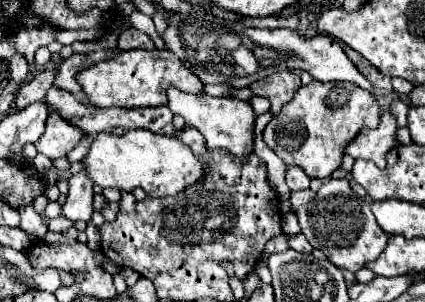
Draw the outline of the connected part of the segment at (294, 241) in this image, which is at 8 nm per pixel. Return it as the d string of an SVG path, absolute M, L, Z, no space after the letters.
M296 234L296 236L291 236L288 240L288 245L298 252L312 252L312 246L306 242L304 234Z

